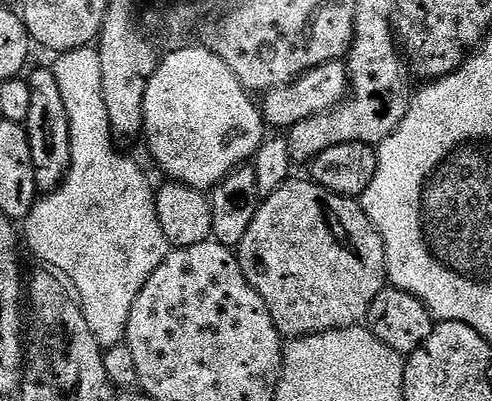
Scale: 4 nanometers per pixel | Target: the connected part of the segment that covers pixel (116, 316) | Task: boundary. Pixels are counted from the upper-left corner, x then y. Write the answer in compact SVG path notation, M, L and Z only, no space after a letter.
M79 57L68 58L68 63L54 68L61 101L64 102L65 113L69 117L71 172L67 175L67 182L54 196L56 199L51 212L32 229L31 251L43 262L40 264L44 268L50 269L69 284L74 298L83 310L89 333L93 333L100 348L118 348L126 340L129 317L137 297L142 293L143 286L151 280L155 270L168 258L169 248L159 224L157 195L155 199L150 181L125 156L115 152L117 144L111 138L109 111L105 109L105 97L101 95L98 58L77 58Z

